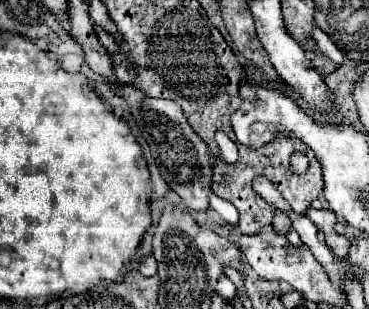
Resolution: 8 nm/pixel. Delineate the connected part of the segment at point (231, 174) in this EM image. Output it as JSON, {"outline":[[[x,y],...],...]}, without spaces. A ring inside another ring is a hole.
{"outline":[[[275,137],[273,141],[269,141],[267,145],[263,145],[259,149],[251,149],[251,147],[239,145],[239,159],[237,159],[237,163],[225,163],[225,161],[217,163],[217,173],[213,177],[215,177],[213,191],[221,199],[233,203],[239,209],[241,221],[239,221],[237,227],[239,227],[239,233],[243,233],[243,235],[257,235],[257,233],[261,233],[263,227],[271,225],[271,217],[277,211],[275,205],[267,203],[263,197],[253,193],[253,179],[257,179],[257,177],[269,179],[275,185],[275,189],[283,195],[283,199],[289,203],[293,213],[299,213],[299,215],[305,215],[307,209],[311,207],[311,201],[323,195],[321,165],[315,159],[313,151],[303,141],[297,141],[295,137]],[[293,151],[303,151],[309,157],[309,171],[305,175],[293,175],[289,171],[289,157],[291,157]]]}

